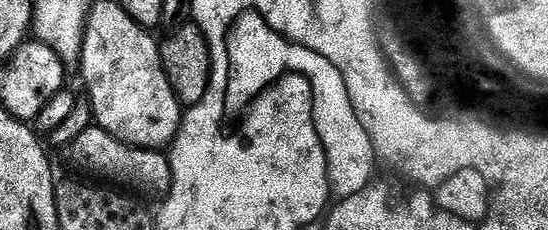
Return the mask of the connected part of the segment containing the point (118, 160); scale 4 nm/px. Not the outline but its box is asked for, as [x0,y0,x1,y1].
[69,126,171,198]

